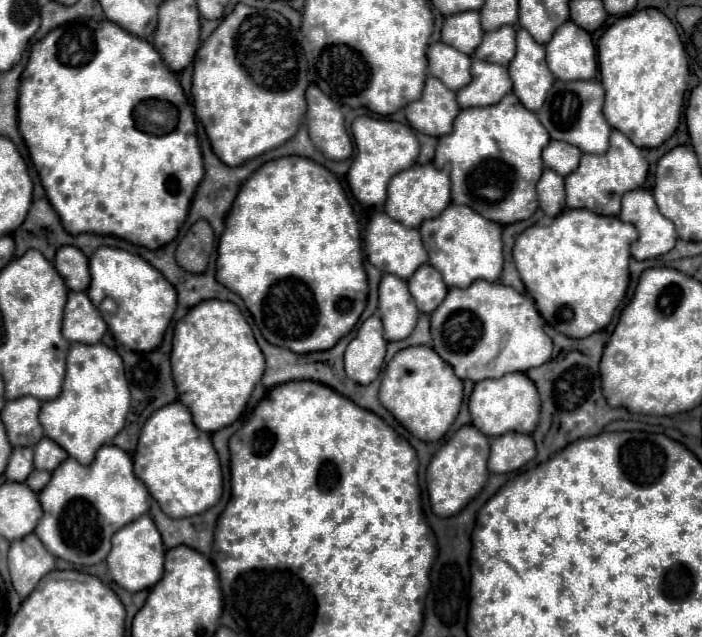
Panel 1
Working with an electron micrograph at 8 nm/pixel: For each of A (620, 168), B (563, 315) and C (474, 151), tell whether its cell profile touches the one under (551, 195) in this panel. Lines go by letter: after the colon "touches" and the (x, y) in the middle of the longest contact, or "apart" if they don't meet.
A: touches (565, 192)
B: touches (558, 214)
C: touches (535, 187)

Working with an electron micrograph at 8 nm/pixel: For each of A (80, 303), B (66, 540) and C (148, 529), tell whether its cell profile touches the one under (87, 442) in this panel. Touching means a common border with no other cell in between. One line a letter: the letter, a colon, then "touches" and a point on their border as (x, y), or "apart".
A: touches (85, 342)
B: touches (94, 455)
C: apart

